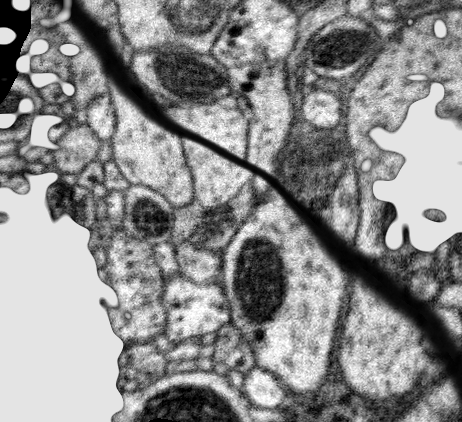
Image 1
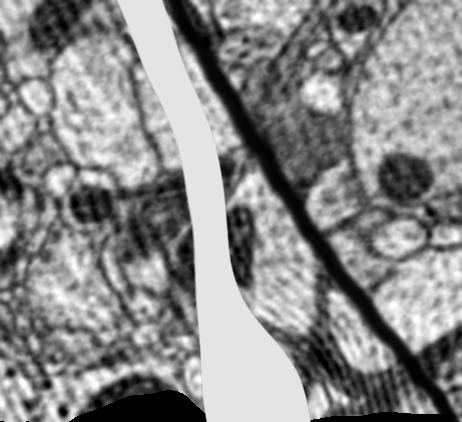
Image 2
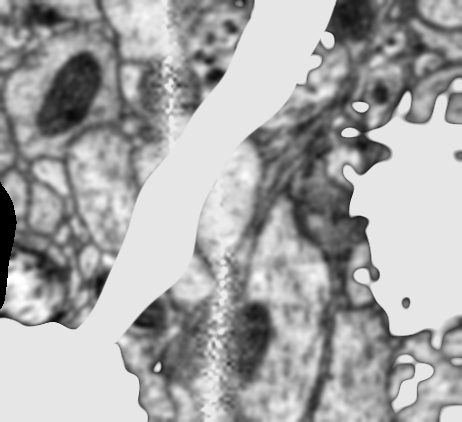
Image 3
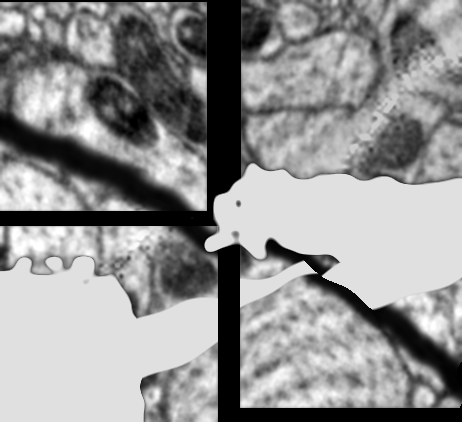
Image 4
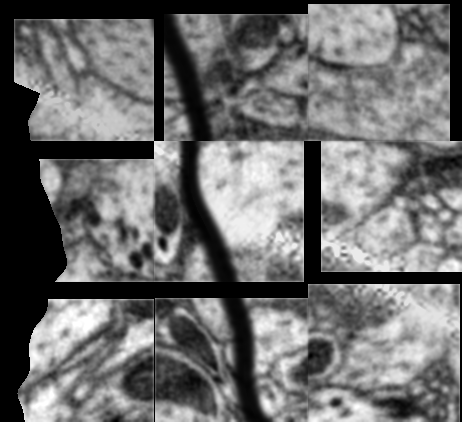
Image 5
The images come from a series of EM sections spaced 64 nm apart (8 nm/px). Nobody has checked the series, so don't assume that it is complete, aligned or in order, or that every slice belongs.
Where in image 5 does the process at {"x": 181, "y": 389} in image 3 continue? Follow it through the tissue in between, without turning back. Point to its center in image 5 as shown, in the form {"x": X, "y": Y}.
{"x": 422, "y": 257}

